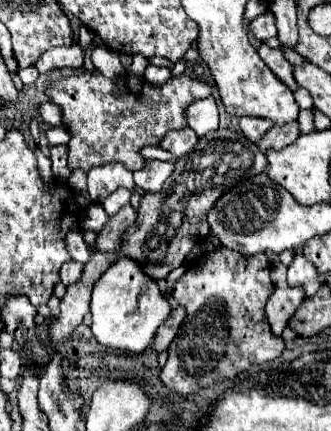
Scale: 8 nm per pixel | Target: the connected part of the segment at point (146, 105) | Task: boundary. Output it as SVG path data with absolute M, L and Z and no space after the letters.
M83 70L79 74L51 82L47 86L45 94L49 96L49 102L53 102L61 108L63 126L71 134L71 140L67 144L67 148L69 148L69 170L81 168L81 170L89 172L95 166L121 162L133 172L133 170L141 170L145 166L145 158L141 156L141 148L143 146L159 146L161 138L167 132L185 128L187 126L187 108L195 100L211 96L211 88L203 78L189 76L189 74L171 76L165 84L157 86L157 84L151 84L149 80L145 80L145 78L131 76L131 74L123 74L123 76L117 76L117 78L105 78L99 70L93 70L93 72Z

